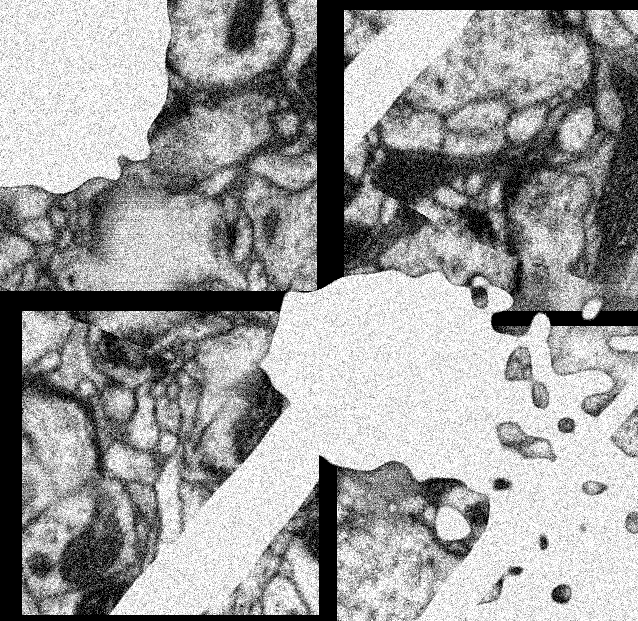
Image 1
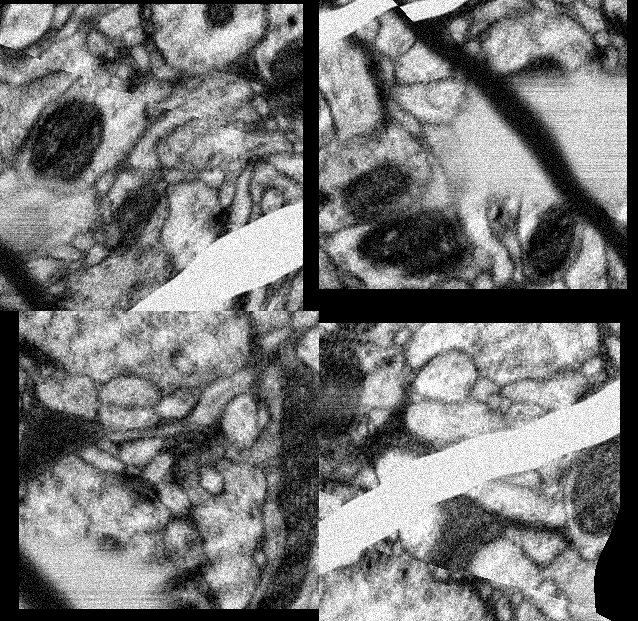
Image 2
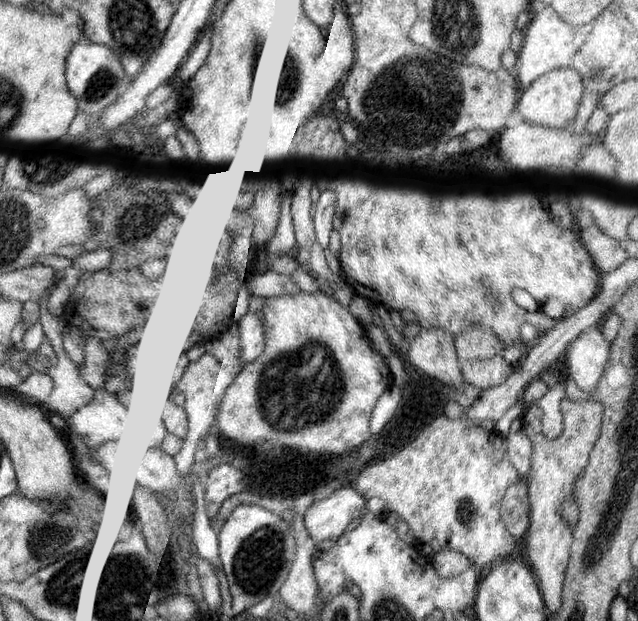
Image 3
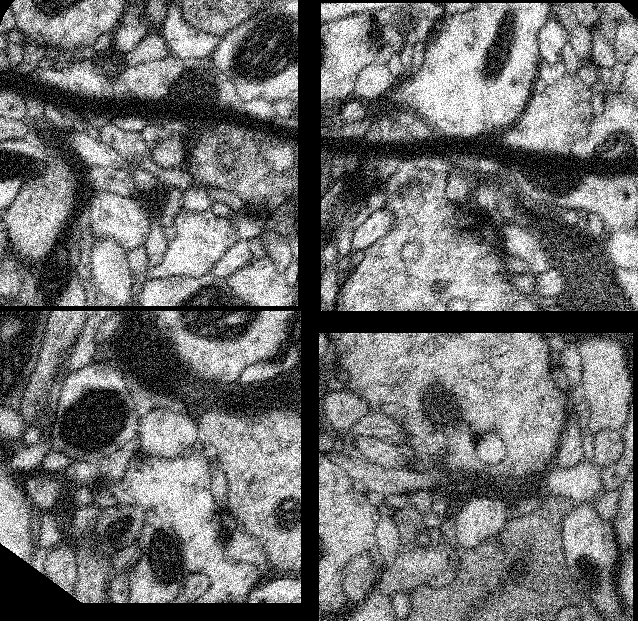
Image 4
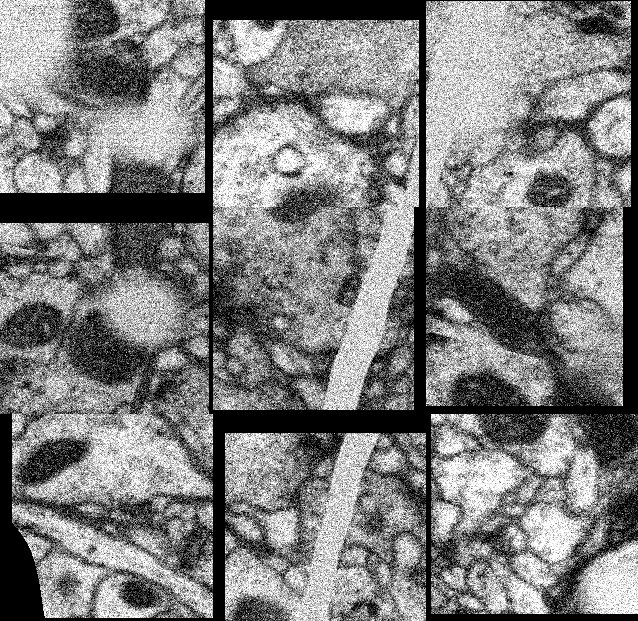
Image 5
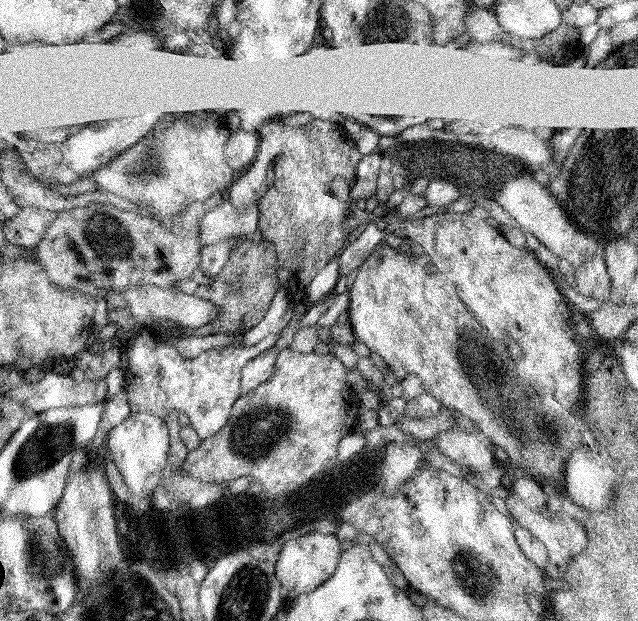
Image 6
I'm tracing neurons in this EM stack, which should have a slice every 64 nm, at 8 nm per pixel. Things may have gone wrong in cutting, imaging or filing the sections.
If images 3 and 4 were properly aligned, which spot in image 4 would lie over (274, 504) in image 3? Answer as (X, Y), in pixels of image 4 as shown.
(131, 380)

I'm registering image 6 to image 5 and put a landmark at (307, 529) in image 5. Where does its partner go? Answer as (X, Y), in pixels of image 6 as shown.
(231, 244)

